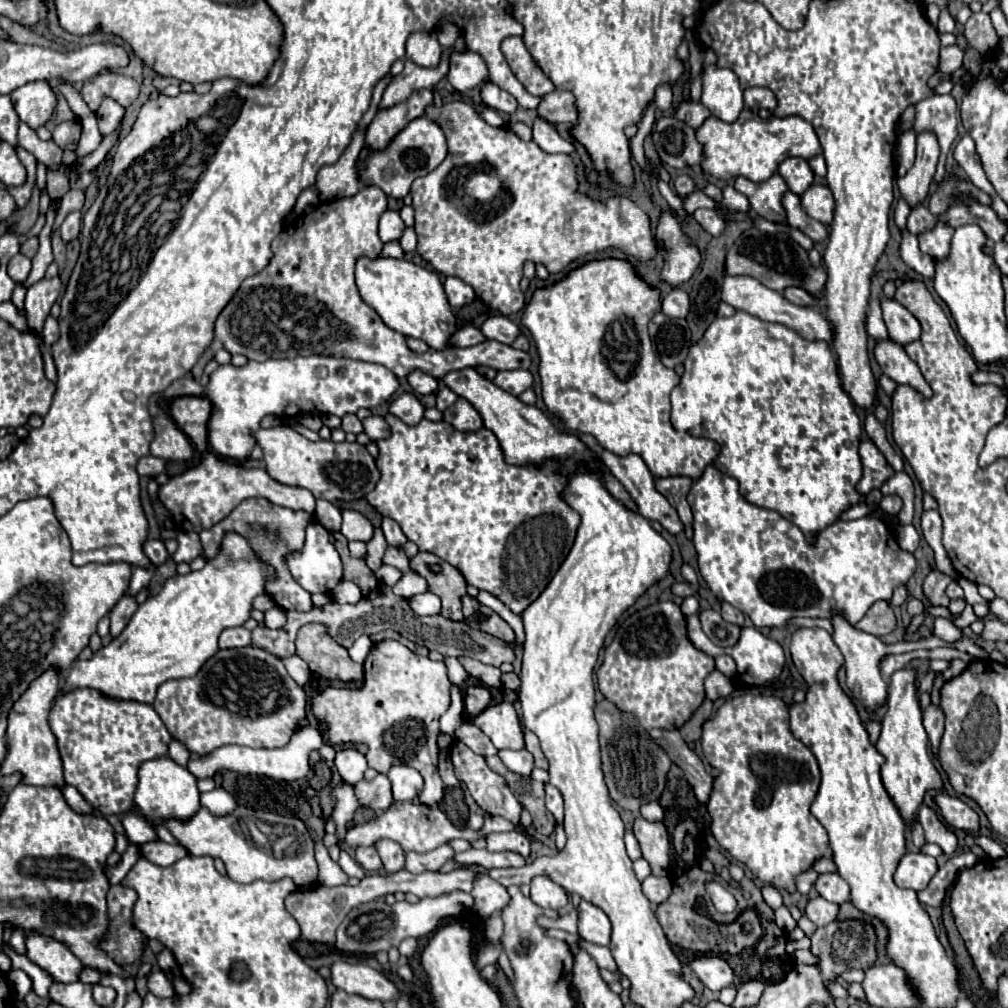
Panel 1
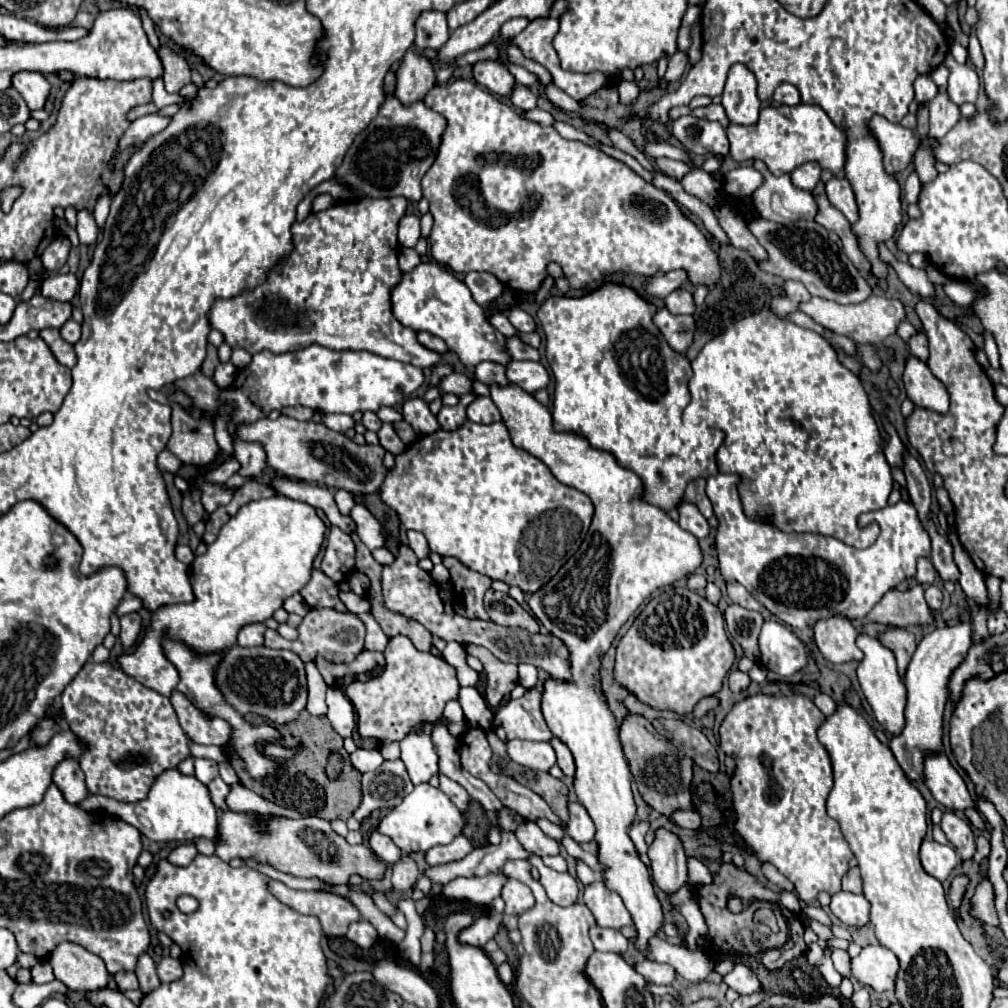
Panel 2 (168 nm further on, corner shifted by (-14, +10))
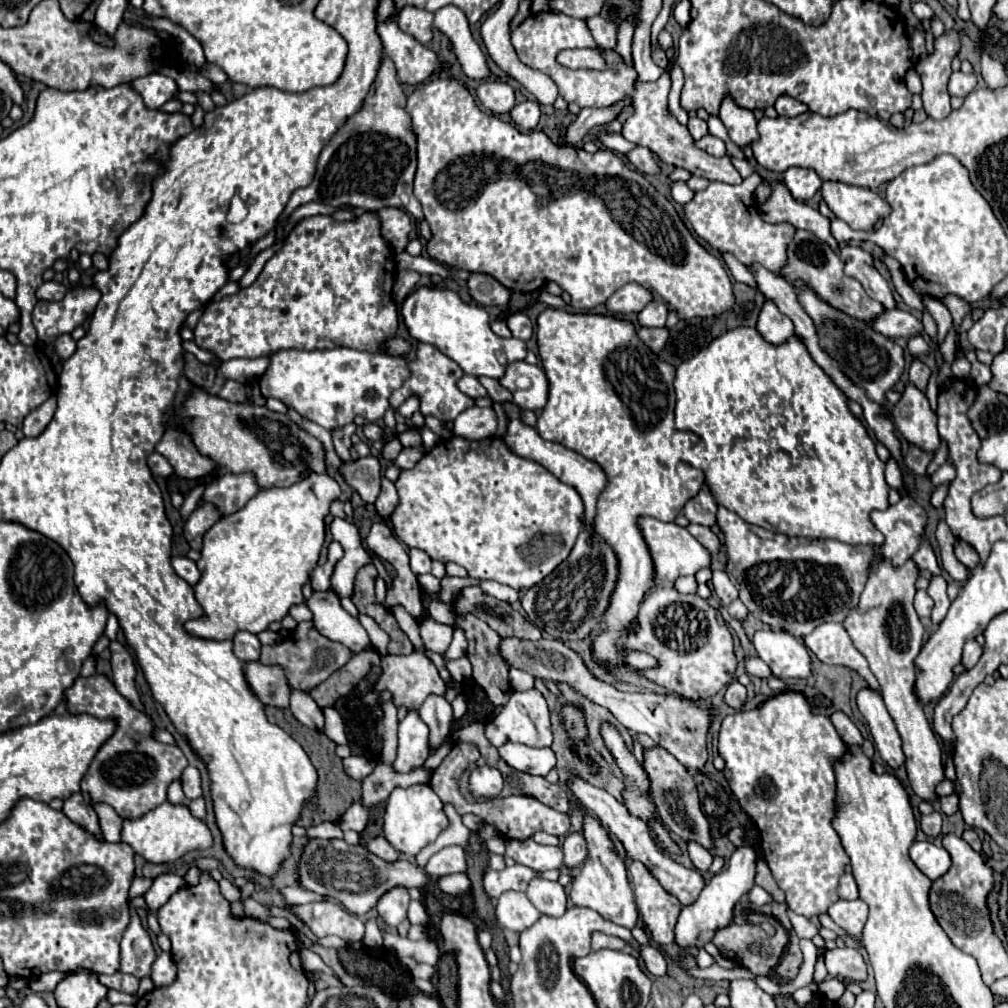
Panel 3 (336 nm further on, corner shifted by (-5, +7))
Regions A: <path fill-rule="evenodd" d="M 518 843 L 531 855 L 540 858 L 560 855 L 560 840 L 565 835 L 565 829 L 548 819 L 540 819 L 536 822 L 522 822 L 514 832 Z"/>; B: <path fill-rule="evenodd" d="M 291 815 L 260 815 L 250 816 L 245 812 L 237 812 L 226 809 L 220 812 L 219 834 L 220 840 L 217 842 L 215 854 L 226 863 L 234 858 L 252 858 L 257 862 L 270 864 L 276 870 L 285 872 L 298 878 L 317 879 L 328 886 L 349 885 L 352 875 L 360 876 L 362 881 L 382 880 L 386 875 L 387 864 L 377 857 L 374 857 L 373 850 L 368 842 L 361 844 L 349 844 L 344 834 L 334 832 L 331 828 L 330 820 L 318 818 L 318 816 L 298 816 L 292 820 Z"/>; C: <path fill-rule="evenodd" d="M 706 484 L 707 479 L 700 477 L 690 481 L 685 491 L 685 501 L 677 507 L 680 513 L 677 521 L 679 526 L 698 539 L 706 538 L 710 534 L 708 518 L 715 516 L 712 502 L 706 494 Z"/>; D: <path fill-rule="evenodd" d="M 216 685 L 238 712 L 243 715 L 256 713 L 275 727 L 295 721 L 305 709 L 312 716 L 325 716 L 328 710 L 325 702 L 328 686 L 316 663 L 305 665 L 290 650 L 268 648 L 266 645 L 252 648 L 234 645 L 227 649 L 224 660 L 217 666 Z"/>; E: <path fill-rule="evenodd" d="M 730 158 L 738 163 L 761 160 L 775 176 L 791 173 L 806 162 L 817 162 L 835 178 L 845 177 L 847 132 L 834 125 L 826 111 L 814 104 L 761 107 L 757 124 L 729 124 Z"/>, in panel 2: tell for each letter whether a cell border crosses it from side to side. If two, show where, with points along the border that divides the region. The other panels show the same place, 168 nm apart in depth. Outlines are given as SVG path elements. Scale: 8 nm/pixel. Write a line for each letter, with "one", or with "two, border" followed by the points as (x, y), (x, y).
A: two, border (536, 822), (549, 837), (559, 843)
B: one
C: two, border (685, 501), (687, 500), (691, 503), (707, 519)
D: two, border (305, 665), (306, 687), (305, 708)
E: one

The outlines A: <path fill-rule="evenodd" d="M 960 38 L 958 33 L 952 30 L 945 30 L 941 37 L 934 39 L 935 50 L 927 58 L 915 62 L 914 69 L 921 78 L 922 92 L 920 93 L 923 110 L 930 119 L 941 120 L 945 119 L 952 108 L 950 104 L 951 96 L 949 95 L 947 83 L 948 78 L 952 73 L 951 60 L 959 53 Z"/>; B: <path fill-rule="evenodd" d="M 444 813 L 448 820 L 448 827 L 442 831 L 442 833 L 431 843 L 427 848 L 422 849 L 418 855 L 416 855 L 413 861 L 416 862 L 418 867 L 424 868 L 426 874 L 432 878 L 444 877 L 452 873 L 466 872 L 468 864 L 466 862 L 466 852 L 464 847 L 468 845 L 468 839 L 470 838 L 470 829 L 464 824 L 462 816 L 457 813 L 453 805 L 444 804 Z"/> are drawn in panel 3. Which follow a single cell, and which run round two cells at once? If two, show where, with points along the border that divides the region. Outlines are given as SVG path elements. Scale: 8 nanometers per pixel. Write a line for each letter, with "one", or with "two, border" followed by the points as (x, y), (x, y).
A: one
B: two, border (463, 847), (456, 844), (444, 846), (426, 861), (424, 867)

